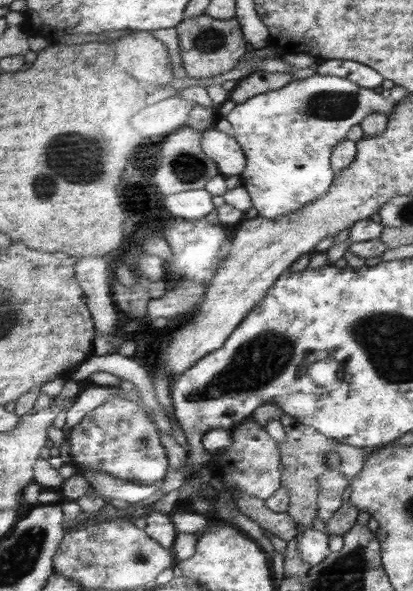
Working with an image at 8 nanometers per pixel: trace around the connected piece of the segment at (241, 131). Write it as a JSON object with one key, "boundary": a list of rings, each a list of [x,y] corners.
{"boundary":[[[319,73],[293,80],[283,89],[262,93],[247,103],[238,104],[226,118],[233,125],[234,135],[247,154],[249,163],[241,178],[260,215],[276,220],[327,196],[337,179],[334,168],[334,151],[337,145],[347,141],[355,125],[361,124],[372,113],[383,112],[392,118],[396,105],[397,102],[391,98],[387,99],[377,91],[364,88],[351,78]]]}

